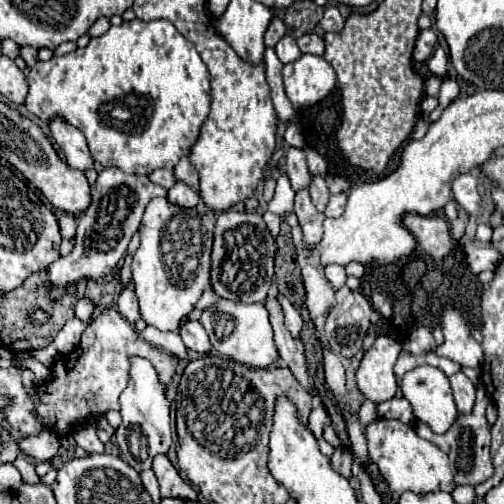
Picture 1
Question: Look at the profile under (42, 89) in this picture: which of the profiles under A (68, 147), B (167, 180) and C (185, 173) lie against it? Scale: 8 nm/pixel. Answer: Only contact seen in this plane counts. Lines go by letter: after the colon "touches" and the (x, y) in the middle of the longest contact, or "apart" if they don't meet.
A: touches (81, 132)
B: touches (160, 168)
C: touches (179, 160)

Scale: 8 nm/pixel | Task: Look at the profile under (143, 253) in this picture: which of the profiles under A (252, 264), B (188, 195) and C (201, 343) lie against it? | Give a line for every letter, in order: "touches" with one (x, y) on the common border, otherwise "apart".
A: touches (211, 253)
B: touches (177, 205)
C: touches (181, 323)

